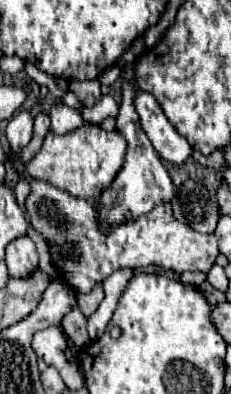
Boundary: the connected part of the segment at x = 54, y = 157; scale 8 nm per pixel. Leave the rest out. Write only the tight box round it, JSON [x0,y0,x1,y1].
[26,123,126,201]

